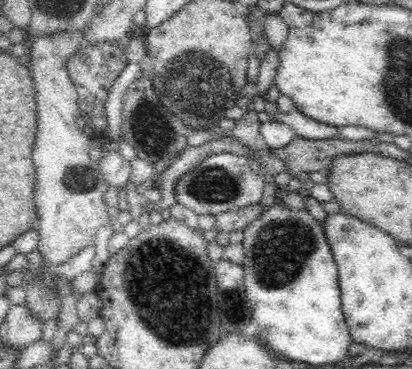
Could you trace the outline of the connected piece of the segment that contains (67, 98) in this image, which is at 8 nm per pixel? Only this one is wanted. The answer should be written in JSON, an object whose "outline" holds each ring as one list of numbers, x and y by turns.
{"outline":[[90,22,76,32,54,32,50,36,41,36,32,32,26,39,26,45,30,44,31,77,35,88,37,102,36,116,38,116,38,136,34,146,34,166,38,174,38,186,36,186,35,205,37,206,38,252,43,260,41,273,49,273,53,267,68,262,72,256,76,256,80,250,94,244,96,233,100,227,111,223,107,209,103,201,104,194,109,189,109,184,104,180,98,162,90,159,91,138,88,130,77,127,77,118,84,116,79,110,78,95,75,84,68,74,67,62,75,56,85,42,86,28]]}

